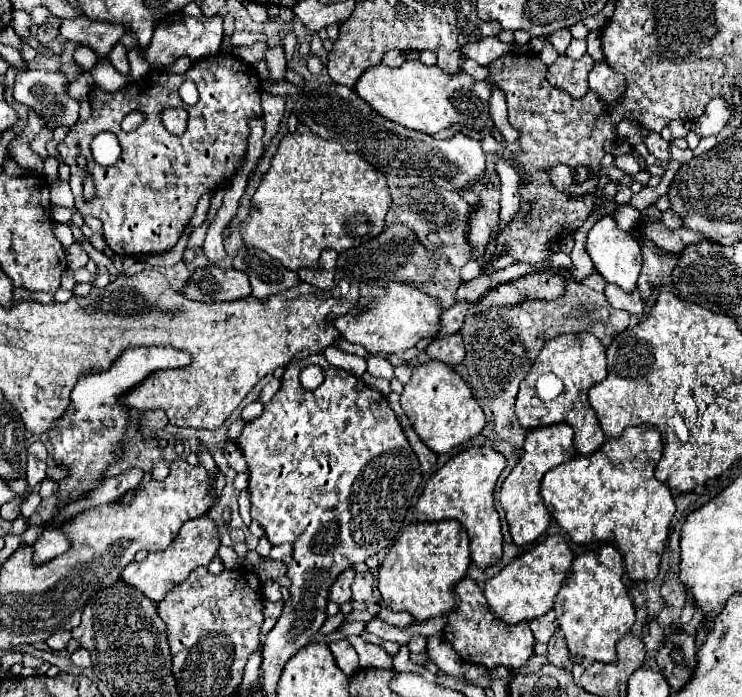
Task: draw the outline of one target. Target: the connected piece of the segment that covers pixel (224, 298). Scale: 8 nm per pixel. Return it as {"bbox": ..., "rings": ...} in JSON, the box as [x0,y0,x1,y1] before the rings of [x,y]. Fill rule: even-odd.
{"bbox":[184,266,252,302],"rings":[[[208,266],[196,270],[184,288],[186,298],[198,302],[232,302],[252,294],[248,276],[240,270],[224,270],[220,266]]]}

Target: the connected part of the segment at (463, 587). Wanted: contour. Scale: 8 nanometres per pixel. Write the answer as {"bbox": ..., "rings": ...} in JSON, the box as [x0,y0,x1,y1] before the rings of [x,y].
{"bbox":[444,578,534,670],"rings":[[[462,578],[454,594],[458,598],[456,608],[448,614],[448,622],[444,628],[444,640],[454,646],[454,650],[460,654],[460,658],[468,664],[480,664],[488,670],[494,670],[498,666],[506,668],[520,668],[528,662],[528,658],[534,654],[534,636],[528,626],[528,622],[518,622],[518,624],[506,624],[502,622],[488,606],[482,588],[470,580]]]}

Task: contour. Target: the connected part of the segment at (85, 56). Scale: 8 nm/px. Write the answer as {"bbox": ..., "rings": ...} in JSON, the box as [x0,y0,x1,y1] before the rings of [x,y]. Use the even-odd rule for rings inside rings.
{"bbox":[74,46,92,70],"rings":[[[78,46],[76,52],[74,52],[74,58],[80,66],[84,66],[84,70],[90,70],[92,68],[92,50],[90,48],[84,48],[84,46]]]}

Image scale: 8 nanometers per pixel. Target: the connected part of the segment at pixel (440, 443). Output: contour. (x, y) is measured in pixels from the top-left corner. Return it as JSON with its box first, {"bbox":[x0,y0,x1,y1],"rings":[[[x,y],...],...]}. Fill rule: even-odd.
{"bbox":[400,360,486,454],"rings":[[[438,360],[414,368],[410,382],[404,384],[400,406],[412,422],[414,432],[436,454],[446,454],[452,448],[476,438],[486,424],[484,412],[480,404],[474,400],[462,376],[454,372],[448,364],[442,364]]]}

